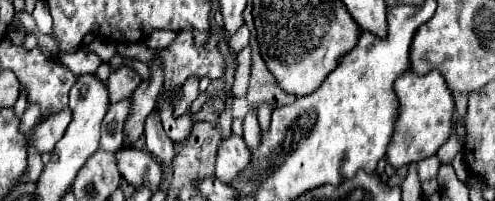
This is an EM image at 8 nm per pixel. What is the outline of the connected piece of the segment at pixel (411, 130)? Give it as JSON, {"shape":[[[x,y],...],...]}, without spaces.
{"shape":[[[405,71],[393,87],[399,101],[399,117],[395,121],[393,139],[387,147],[387,161],[399,169],[413,161],[421,161],[437,153],[437,149],[449,139],[451,133],[451,117],[453,117],[453,97],[443,81],[439,71],[427,75],[415,75],[413,71]]]}

